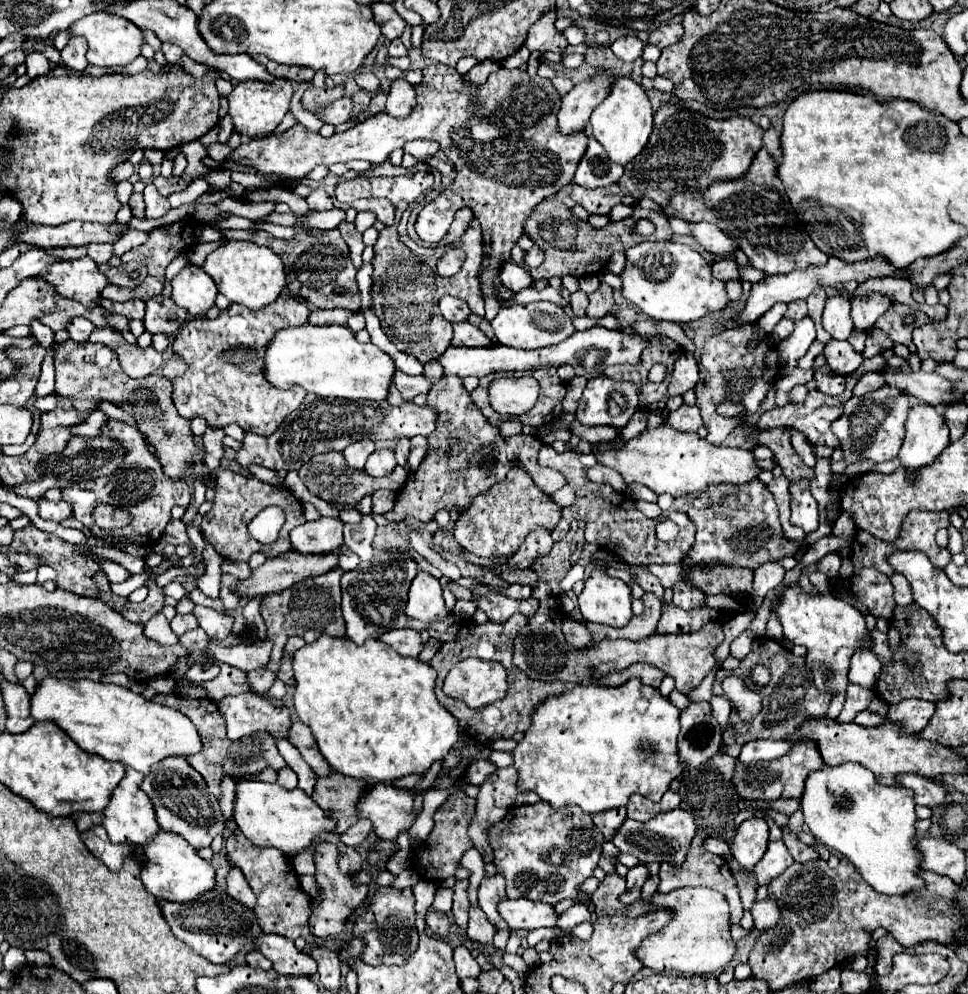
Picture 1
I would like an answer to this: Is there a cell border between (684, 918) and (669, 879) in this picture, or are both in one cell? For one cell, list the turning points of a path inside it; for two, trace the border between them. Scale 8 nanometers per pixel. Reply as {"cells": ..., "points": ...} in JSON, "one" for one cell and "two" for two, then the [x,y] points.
{"cells":"two","points":[[657,893],[665,894],[683,887],[713,888],[726,897],[730,909],[730,922],[733,925]]}

